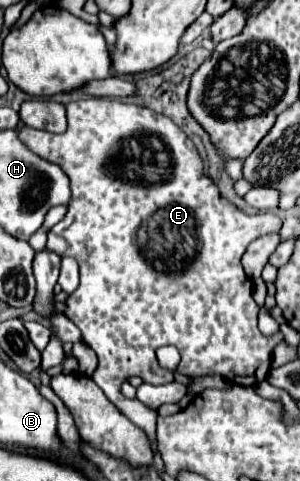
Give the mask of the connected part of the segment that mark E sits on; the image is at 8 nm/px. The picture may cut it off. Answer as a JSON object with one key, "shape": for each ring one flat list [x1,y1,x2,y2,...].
{"shape":[[84,98,84,100,72,100,66,104,66,116,68,116,68,130,64,134,50,134,50,132,40,132,34,128,24,126,20,130,22,142,36,152,38,156,56,162,62,166,62,170,66,172,66,176,70,178,70,188,72,188,72,200,68,204,68,212,66,216,48,230,48,244,46,248,56,252,58,256,72,256,78,264,80,264,80,286,78,290,74,290,68,300,66,300,66,316,80,328,82,332,82,340,96,352,98,356,98,368,92,374,92,380,104,390,104,394,118,409,133,422,138,428,142,428,146,432,146,436,150,438,150,442,156,440,156,412,152,412,152,408,146,408,140,400,136,398,126,398,124,394,118,395,120,384,124,380,128,380,130,376,140,376,144,382,150,384,168,384,172,382,174,372,166,370,158,364,156,358,156,350,160,346,172,344,178,348,182,360,178,366,180,374,186,376,210,376,210,374,220,374,222,378,226,378,232,384,242,384,242,386,256,386,262,380,266,380,268,370,270,370,270,358,272,358,272,350,284,340,282,332,278,331,274,336,262,336,262,332,258,330,256,318,258,318,258,304,252,298,252,280,244,274,242,266,240,266,240,258,246,250,246,246,256,240,262,234,270,234,272,232,272,212,260,212,254,216,248,216,244,212,240,212,232,202,222,200,222,196,218,194,216,184,204,174,204,162,198,156,192,140,180,132,180,128,168,120,168,116,158,114,150,108,132,104,132,102,122,102,116,98]]}

